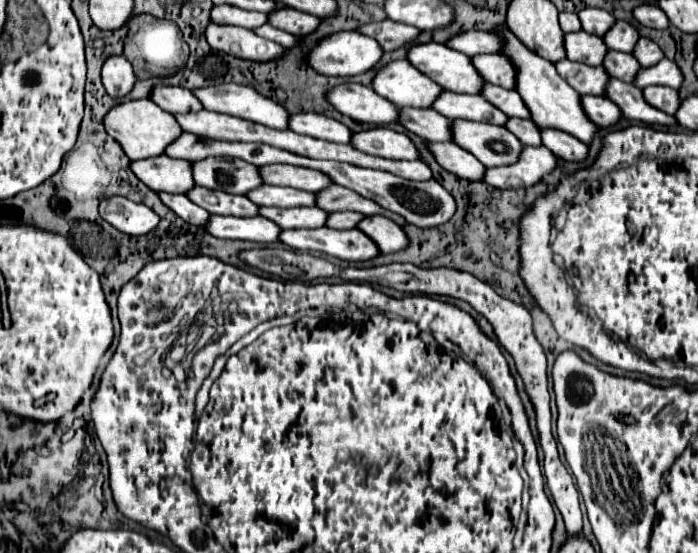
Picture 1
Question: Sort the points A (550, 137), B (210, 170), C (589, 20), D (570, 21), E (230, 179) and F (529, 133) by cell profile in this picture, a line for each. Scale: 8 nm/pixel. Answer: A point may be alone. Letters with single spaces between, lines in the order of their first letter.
A
B E
C
D
F

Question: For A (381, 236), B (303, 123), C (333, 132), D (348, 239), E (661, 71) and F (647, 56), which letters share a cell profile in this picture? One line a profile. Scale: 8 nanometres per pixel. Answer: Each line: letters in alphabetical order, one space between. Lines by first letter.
A
B C
D
E
F

